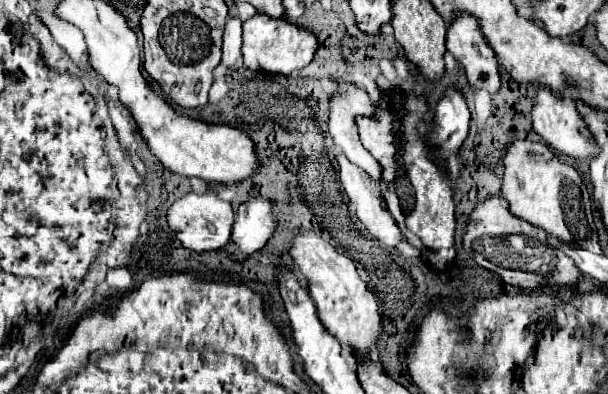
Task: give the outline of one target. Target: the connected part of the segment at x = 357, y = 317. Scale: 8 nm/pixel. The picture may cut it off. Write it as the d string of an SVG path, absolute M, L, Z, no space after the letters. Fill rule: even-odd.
M315 231L299 233L293 239L289 255L297 263L301 275L307 277L311 297L319 311L319 319L323 321L327 331L347 347L355 347L361 357L377 357L375 341L381 333L381 311L367 283L359 279L355 263Z

